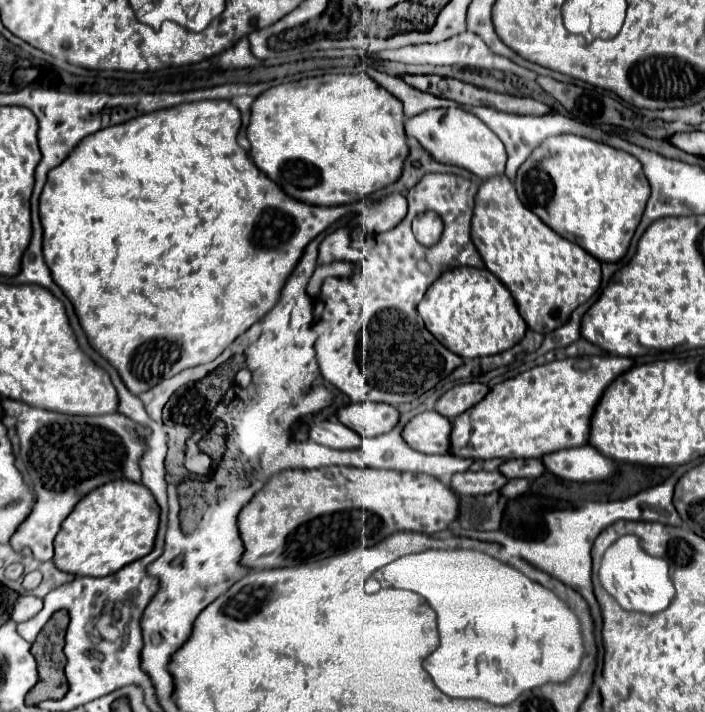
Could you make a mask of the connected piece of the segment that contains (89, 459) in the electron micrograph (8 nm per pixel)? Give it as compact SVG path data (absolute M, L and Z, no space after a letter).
M3 400L3 412L11 418L17 420L17 434L21 440L21 450L19 450L19 460L23 464L23 472L29 478L29 484L33 486L35 492L35 504L15 530L15 536L11 536L9 544L15 552L21 552L23 548L31 548L33 558L39 562L47 562L53 558L53 538L59 532L61 522L69 516L73 506L93 488L125 478L131 482L141 482L141 470L139 470L139 458L145 450L145 428L139 428L133 420L119 416L119 414L105 414L105 416L67 416L59 412L49 412L43 408L29 406L19 400Z

